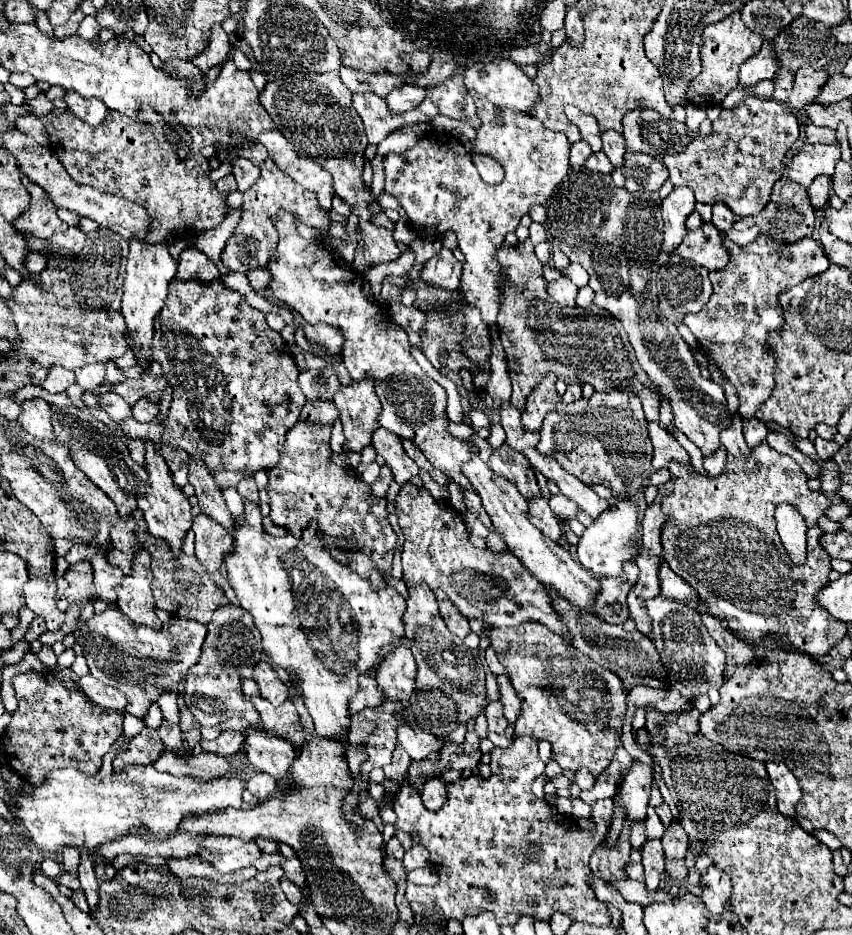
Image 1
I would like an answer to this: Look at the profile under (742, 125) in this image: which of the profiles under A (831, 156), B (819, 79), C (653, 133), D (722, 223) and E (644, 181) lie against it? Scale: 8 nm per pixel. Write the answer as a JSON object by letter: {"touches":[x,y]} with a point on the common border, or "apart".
{"A":{"touches":[784,165]},"B":{"touches":[790,108]},"C":{"touches":[676,152]},"D":{"touches":[728,207]},"E":{"touches":[665,167]}}

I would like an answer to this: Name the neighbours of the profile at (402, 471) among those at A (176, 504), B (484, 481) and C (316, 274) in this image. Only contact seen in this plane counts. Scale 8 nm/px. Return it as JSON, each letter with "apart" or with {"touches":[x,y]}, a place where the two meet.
{"A":"apart","B":"apart","C":{"touches":[392,432]}}

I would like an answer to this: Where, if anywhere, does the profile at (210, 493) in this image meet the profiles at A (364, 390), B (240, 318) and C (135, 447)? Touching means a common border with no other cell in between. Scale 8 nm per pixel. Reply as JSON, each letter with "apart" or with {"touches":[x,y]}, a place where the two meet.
{"A":"apart","B":{"touches":[208,470]},"C":"apart"}

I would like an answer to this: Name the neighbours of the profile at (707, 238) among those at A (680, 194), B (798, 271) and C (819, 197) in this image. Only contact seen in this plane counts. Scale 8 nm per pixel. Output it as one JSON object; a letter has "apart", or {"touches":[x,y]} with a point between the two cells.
{"A":{"touches":[680,243]},"B":{"touches":[727,254]},"C":"apart"}

